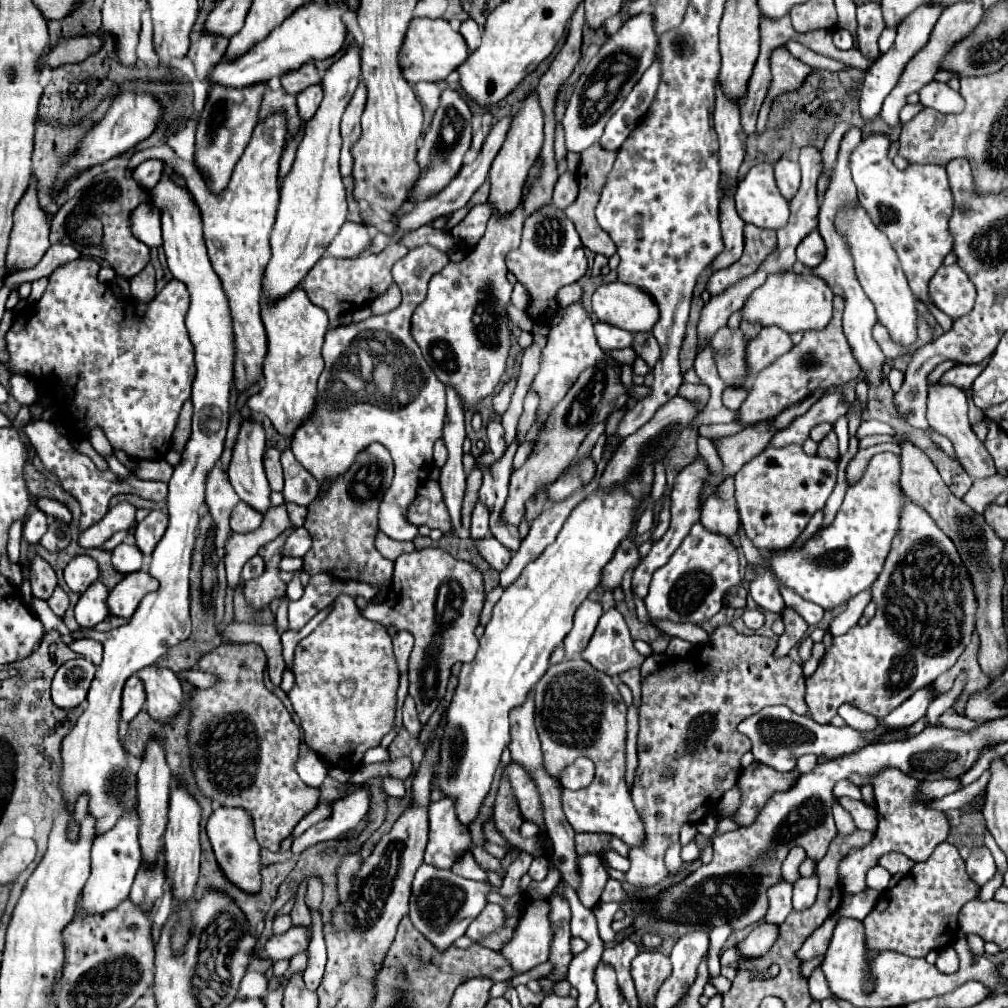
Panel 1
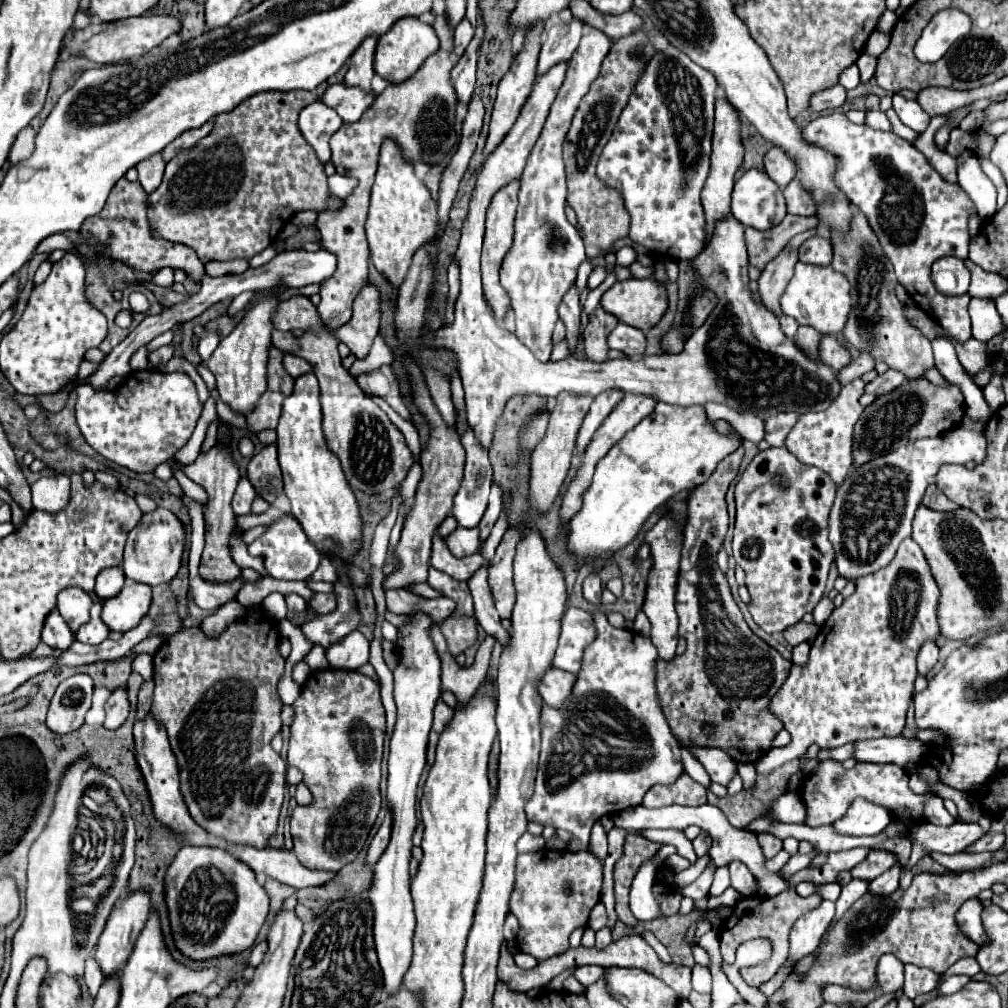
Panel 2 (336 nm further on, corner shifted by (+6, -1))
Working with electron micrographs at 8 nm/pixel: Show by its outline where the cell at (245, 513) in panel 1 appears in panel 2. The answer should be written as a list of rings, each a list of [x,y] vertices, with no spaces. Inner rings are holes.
[[[242,477],[238,481],[238,487],[236,487],[236,493],[234,493],[234,499],[232,499],[232,509],[236,515],[248,515],[252,511],[252,501],[256,497],[256,491],[252,487],[252,483]]]

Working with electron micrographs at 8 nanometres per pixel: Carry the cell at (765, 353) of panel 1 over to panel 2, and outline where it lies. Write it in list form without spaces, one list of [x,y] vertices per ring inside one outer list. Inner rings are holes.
[[[782,251],[776,259],[772,259],[764,267],[764,271],[758,279],[760,297],[762,297],[764,305],[774,311],[774,315],[782,315],[780,297],[784,295],[784,289],[786,289],[788,281],[792,279],[792,271],[794,271],[796,261],[798,261],[796,253],[784,253]]]

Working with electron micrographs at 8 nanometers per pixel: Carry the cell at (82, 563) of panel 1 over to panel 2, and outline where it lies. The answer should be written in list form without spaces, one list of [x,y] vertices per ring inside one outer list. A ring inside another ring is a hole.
[[[66,587],[58,595],[58,611],[72,631],[78,631],[78,627],[88,621],[90,605],[90,595],[80,587]]]

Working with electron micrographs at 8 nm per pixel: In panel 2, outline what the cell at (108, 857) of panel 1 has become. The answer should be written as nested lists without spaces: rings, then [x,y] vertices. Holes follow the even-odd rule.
[[[90,955],[90,957],[86,959],[86,963],[84,963],[84,979],[86,979],[88,989],[92,991],[92,995],[96,995],[102,979],[104,979],[104,975],[102,975],[100,965],[98,965],[98,961],[94,959],[94,955]]]

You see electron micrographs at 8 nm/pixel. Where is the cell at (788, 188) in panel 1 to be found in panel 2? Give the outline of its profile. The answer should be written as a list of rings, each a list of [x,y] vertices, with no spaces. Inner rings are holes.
[[[772,147],[764,155],[764,169],[768,177],[778,183],[780,189],[784,189],[796,177],[796,165],[792,163],[792,159],[788,159],[784,151],[780,151],[780,147]]]

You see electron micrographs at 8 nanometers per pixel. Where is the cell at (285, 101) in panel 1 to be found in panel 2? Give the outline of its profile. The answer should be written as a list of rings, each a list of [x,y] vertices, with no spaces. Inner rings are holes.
[[[264,91],[264,95],[254,95],[252,99],[246,99],[244,103],[240,103],[240,107],[236,107],[236,111],[228,111],[224,115],[216,115],[214,119],[214,127],[212,131],[200,139],[200,143],[188,151],[180,151],[180,155],[176,155],[174,159],[170,159],[166,163],[166,171],[164,171],[164,179],[162,185],[150,195],[150,207],[148,207],[148,219],[152,223],[152,229],[156,231],[156,235],[168,239],[168,241],[176,241],[176,243],[184,243],[188,247],[192,247],[196,251],[196,255],[202,259],[202,263],[208,261],[232,261],[232,259],[252,259],[254,255],[258,255],[262,249],[266,249],[268,245],[274,243],[274,235],[280,233],[280,229],[284,227],[284,223],[290,219],[290,215],[298,213],[298,211],[336,211],[344,207],[344,199],[330,195],[328,189],[328,175],[324,175],[324,163],[318,159],[316,151],[308,145],[308,141],[304,139],[304,135],[298,129],[298,113],[300,109],[304,109],[308,103],[314,103],[316,95],[312,91]]]

